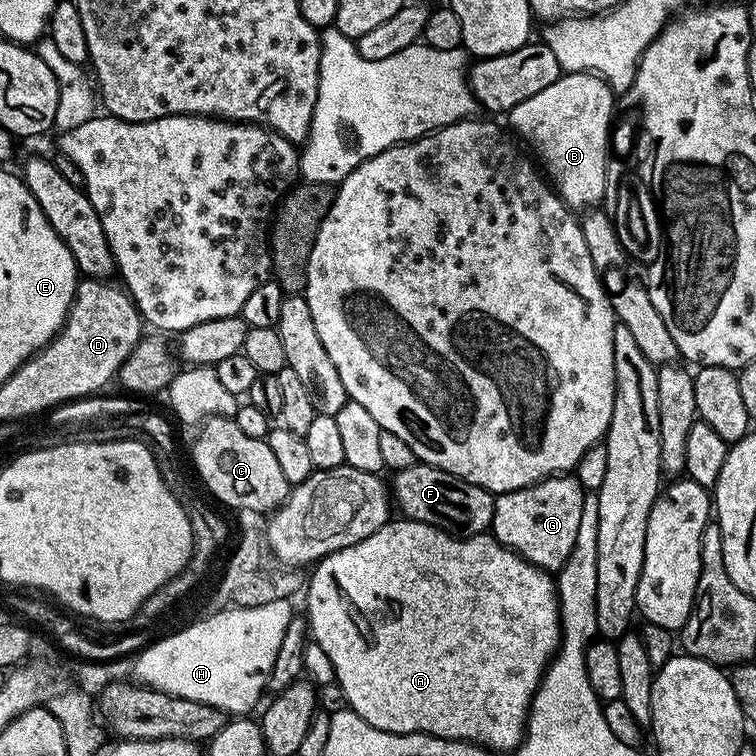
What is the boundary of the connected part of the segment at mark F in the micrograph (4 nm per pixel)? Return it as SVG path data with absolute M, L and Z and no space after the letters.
M419 462L391 478L390 495L403 519L417 520L461 538L479 536L491 529L496 496L482 486L474 486L474 482L466 482L446 470Z

